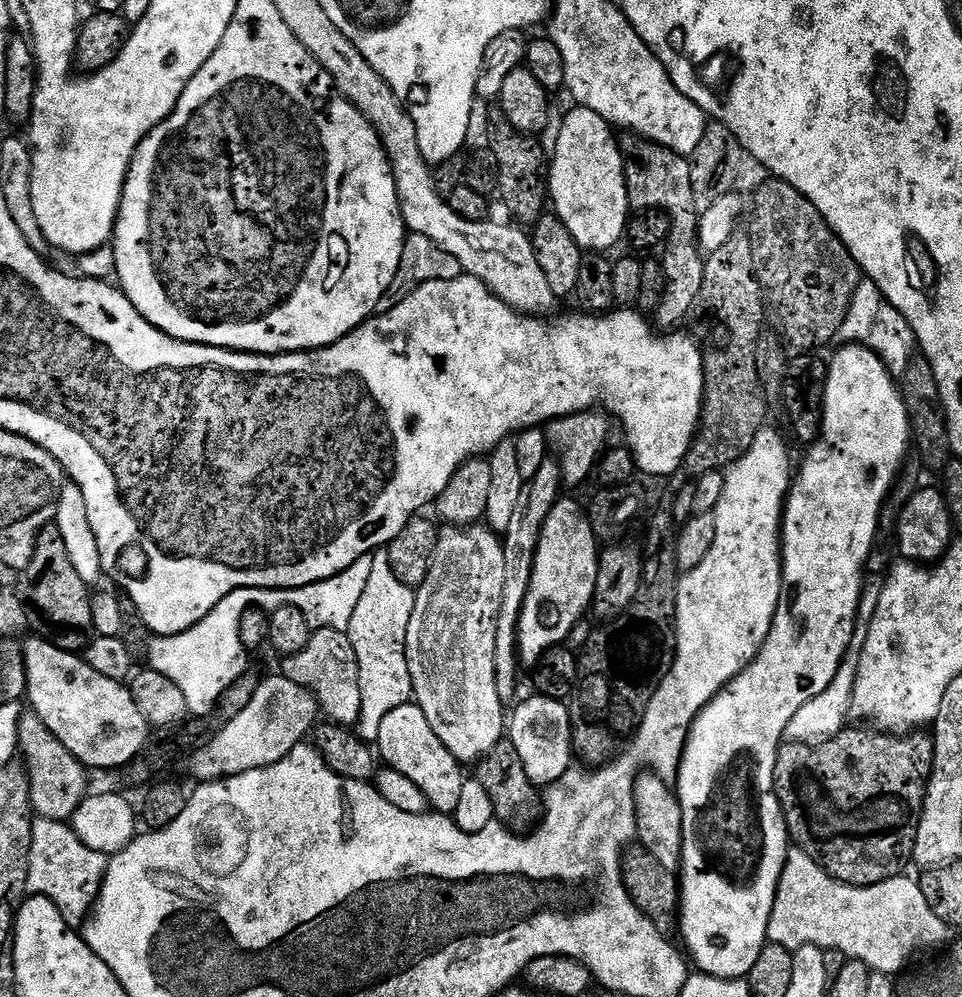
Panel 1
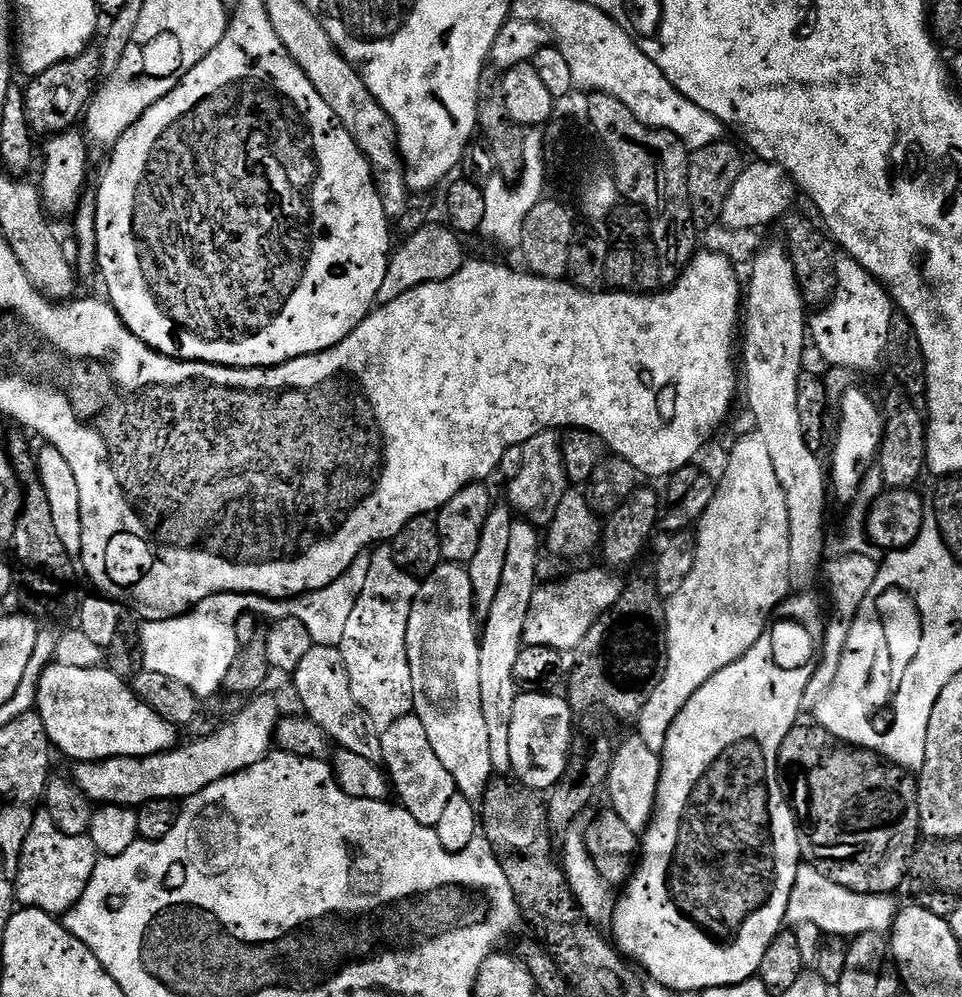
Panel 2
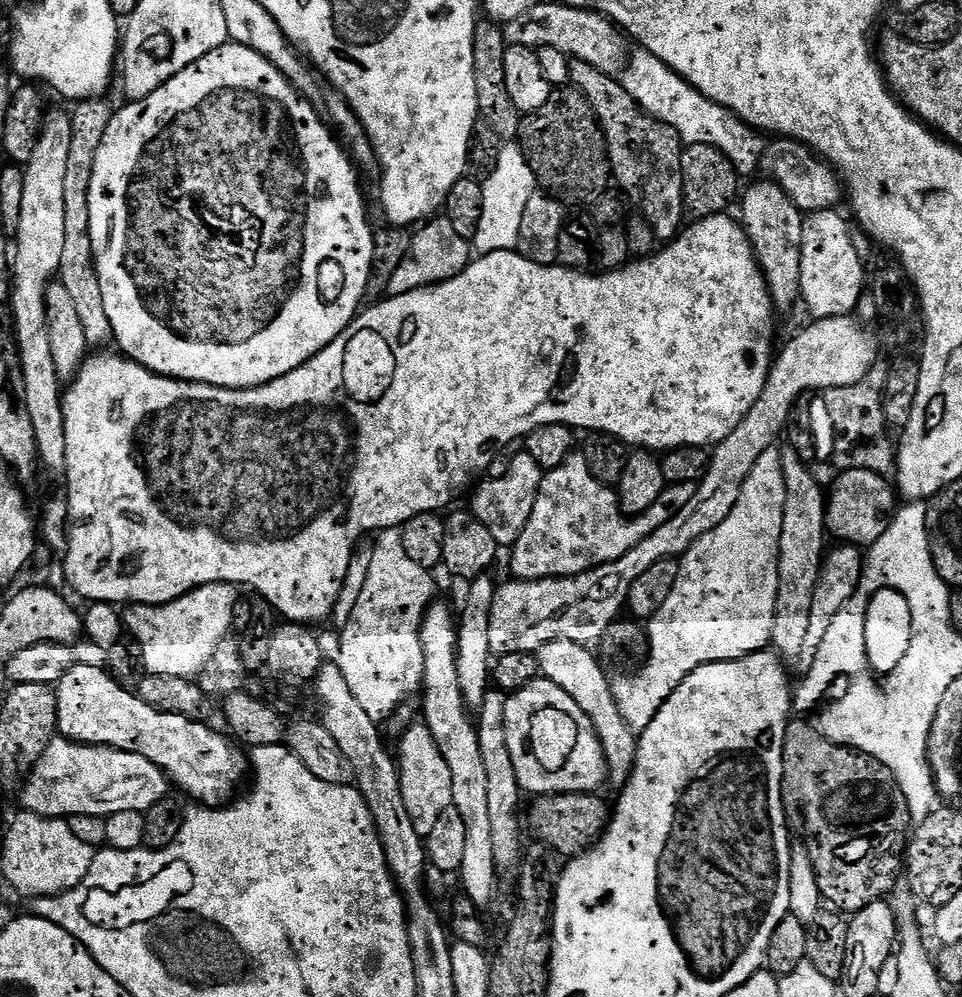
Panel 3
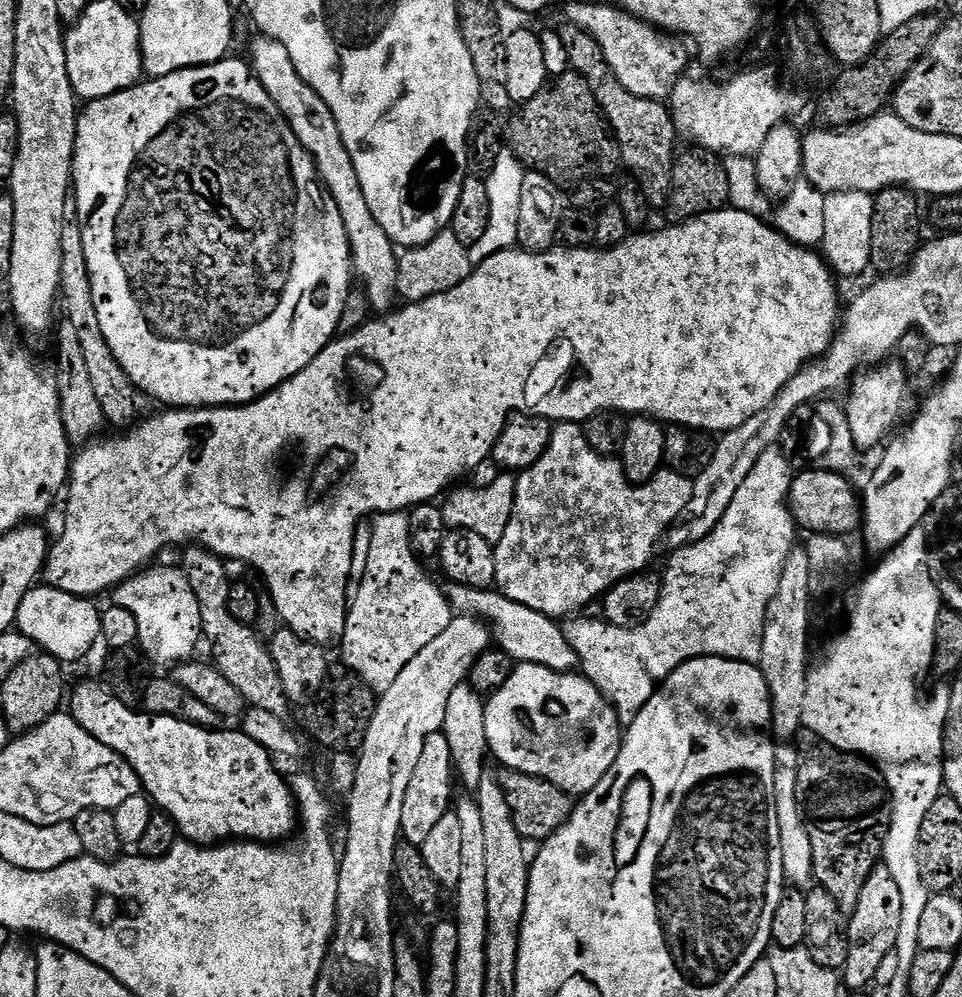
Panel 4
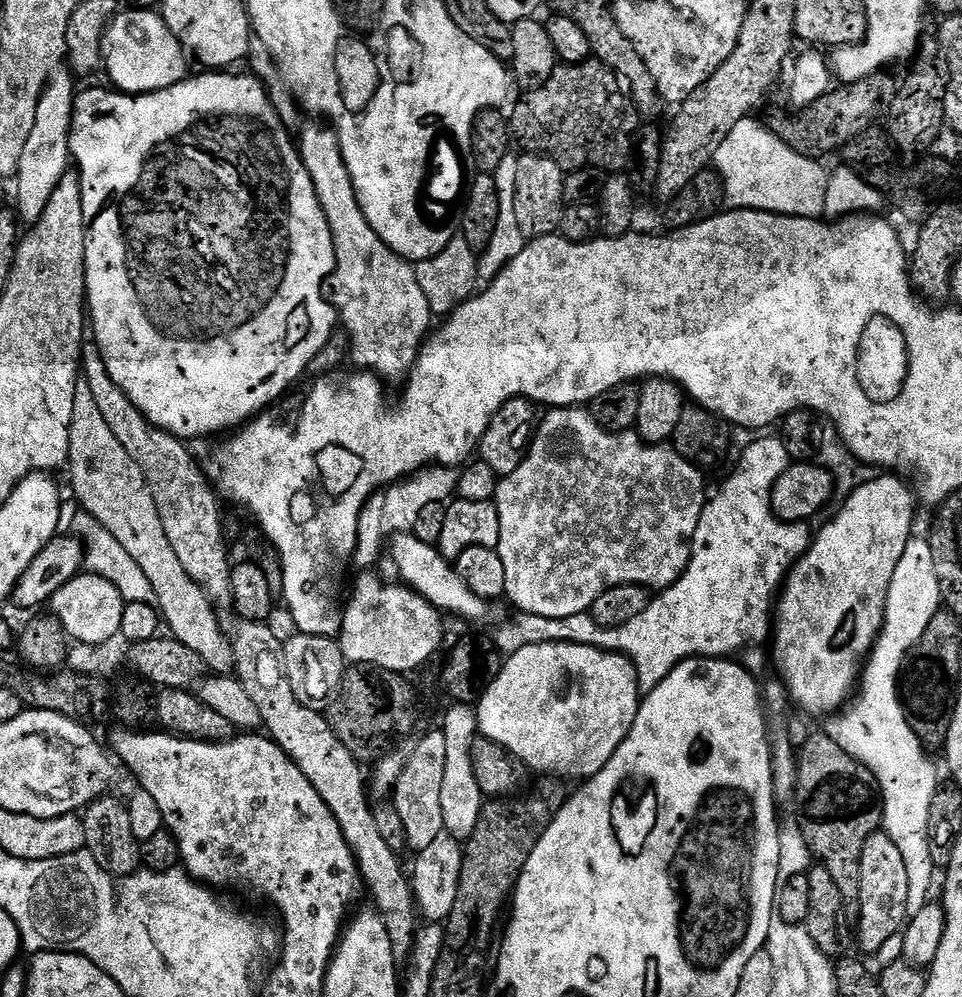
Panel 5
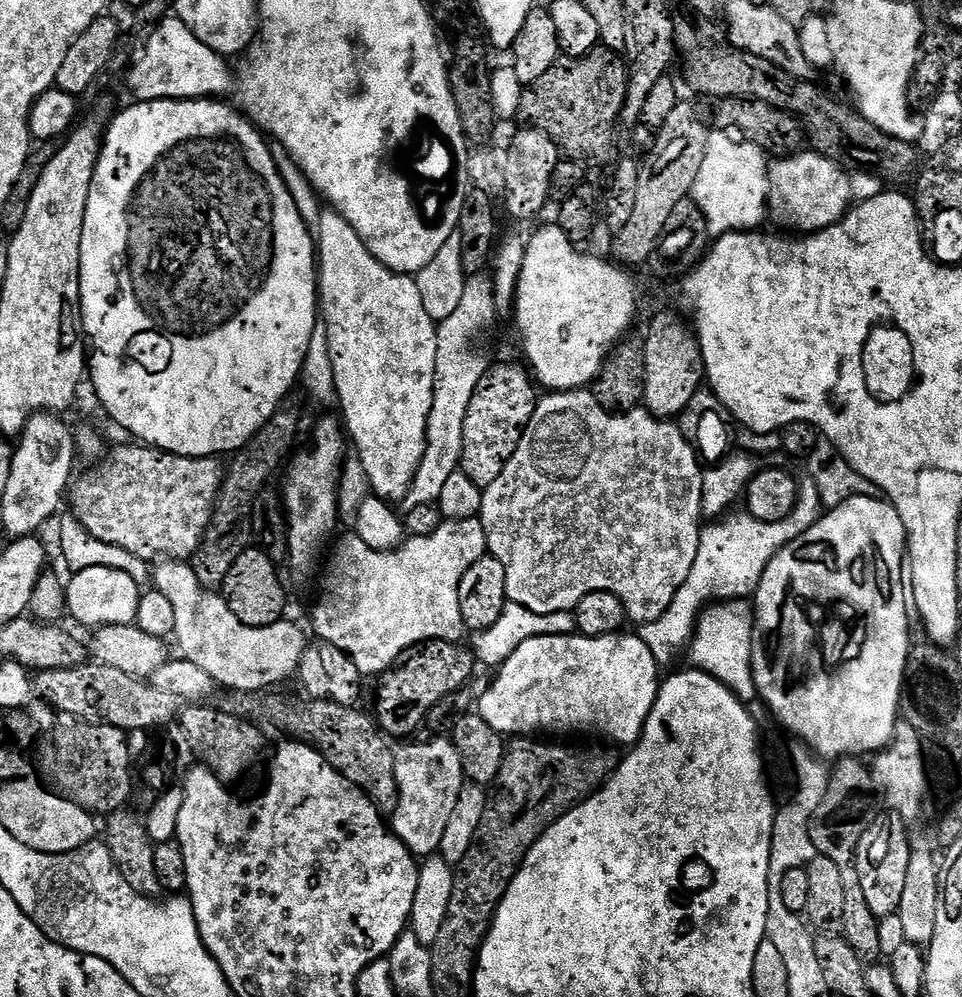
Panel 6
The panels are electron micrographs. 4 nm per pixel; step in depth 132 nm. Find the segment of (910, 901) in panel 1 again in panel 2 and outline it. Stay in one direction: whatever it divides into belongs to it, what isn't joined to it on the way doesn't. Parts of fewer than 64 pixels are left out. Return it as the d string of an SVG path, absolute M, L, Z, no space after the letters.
M801 863L794 878L794 890L790 890L788 920L796 926L800 923L813 923L832 938L855 938L867 932L888 934L892 931L898 913L898 904L892 899L891 895L867 896L851 892L830 882L830 878L826 878L812 865Z

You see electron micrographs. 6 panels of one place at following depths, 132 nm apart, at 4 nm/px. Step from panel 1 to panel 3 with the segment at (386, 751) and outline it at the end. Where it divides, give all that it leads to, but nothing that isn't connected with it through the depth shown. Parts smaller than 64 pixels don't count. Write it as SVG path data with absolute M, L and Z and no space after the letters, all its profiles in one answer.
M412 722L405 728L408 729L400 736L400 756L398 752L402 798L410 813L410 822L414 822L414 830L427 838L438 818L442 818L442 810L452 807L454 782L450 782L450 766L446 766L446 758L442 758L442 750L438 750L438 742L434 742L434 734L430 734L427 724Z

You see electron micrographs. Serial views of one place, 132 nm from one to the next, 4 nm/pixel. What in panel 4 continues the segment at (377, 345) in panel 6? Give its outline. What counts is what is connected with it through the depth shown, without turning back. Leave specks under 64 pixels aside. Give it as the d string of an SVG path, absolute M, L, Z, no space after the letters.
M256 34L252 40L250 67L262 82L266 94L270 94L274 106L278 106L278 110L286 118L290 130L294 130L298 142L311 154L320 183L324 185L328 195L334 198L350 242L355 275L368 295L371 307L377 313L387 313L398 300L398 248L388 237L386 230L378 226L374 214L370 214L366 194L362 194L362 182L358 182L350 150L346 150L346 142L342 142L342 134L338 130L338 122L334 122L334 114L330 114L330 106L326 106L326 102L322 102L320 95L306 83L302 74L294 70L294 62L290 62L290 54L286 54L286 46L282 46L282 42Z

